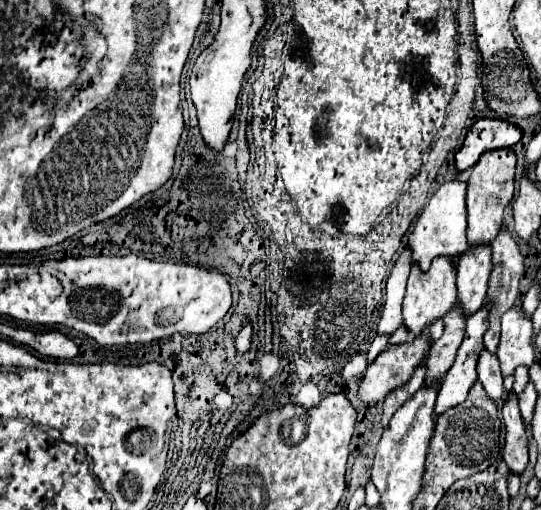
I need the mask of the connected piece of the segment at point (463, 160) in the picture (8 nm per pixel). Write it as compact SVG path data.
M480 118L466 134L464 146L456 154L456 168L466 170L478 162L478 158L494 148L506 148L520 142L522 130L516 124L498 118Z

